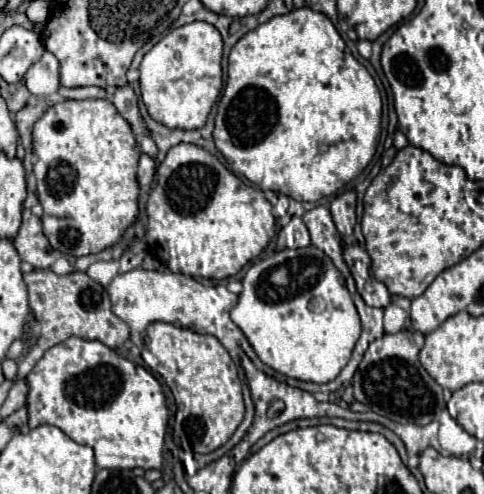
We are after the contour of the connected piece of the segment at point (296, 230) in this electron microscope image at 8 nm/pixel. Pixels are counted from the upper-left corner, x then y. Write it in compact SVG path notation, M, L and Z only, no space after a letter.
M293 216L277 235L277 250L298 249L311 243L307 227L300 217Z

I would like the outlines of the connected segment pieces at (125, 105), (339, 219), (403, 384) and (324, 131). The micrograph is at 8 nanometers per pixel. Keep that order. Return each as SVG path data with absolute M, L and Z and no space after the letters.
M121 86L117 88L115 96L113 96L113 104L117 106L119 114L131 124L135 136L149 136L149 130L143 124L143 118L139 114L139 104L137 104L137 96L133 92L131 86Z
M347 190L331 202L331 216L341 236L351 236L357 216L355 216L355 190Z
M401 330L397 334L385 334L379 340L373 340L353 376L355 400L399 424L425 426L437 420L437 414L445 408L443 388L421 366L417 356L421 346L423 334L417 330Z
M299 8L299 10L291 10L289 14L275 16L269 22L257 26L255 30L245 34L245 38L241 38L233 46L233 50L229 54L227 76L229 76L227 86L225 86L221 102L217 106L213 140L215 140L217 150L229 162L231 170L235 174L245 176L249 182L257 184L261 190L281 192L281 194L291 196L293 200L301 200L301 202L317 202L325 196L335 194L337 190L341 190L357 174L361 174L365 170L365 166L371 162L371 158L375 154L375 148L377 148L377 138L379 138L379 132L381 132L381 96L379 96L379 90L375 86L373 76L367 72L367 68L363 64L359 64L355 60L355 56L351 54L351 50L347 48L347 44L343 42L343 38L339 36L339 32L335 30L335 26L331 24L331 20L325 14L313 12L311 8Z

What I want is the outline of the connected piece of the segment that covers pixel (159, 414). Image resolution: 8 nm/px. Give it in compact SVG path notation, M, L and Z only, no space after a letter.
M69 338L45 352L45 356L29 372L27 384L29 428L37 428L43 424L61 428L77 444L85 444L95 450L95 462L99 468L161 468L169 410L161 384L143 366L137 366L123 356L117 356L111 348L97 340Z

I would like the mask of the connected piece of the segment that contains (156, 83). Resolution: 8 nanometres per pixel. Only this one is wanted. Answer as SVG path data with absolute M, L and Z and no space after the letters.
M209 22L179 26L157 42L139 66L141 98L151 118L167 128L201 128L223 86L222 56L221 34L217 34L217 28Z

